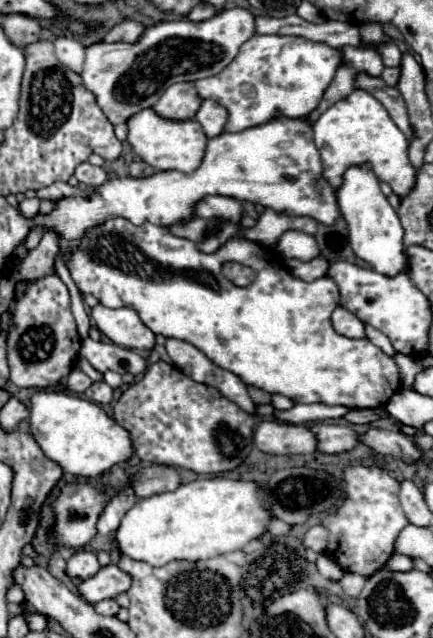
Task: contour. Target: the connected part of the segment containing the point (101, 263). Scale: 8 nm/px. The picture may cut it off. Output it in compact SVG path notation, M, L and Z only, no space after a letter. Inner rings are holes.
M112 219L86 231L80 247L66 257L66 263L74 283L84 295L92 293L106 307L136 309L144 325L156 335L174 337L196 345L210 361L226 371L232 371L246 385L254 385L268 393L286 395L294 403L324 403L360 409L384 407L386 401L400 389L398 367L390 355L372 345L368 339L348 339L334 331L330 315L340 303L336 283L330 277L322 277L312 283L296 279L266 247L252 245L252 241L232 239L224 245L224 249L206 255L198 253L192 241L182 241L166 227L158 227L148 221L134 227L126 219ZM224 261L238 261L260 271L260 275L252 285L236 287L220 273L220 265Z

